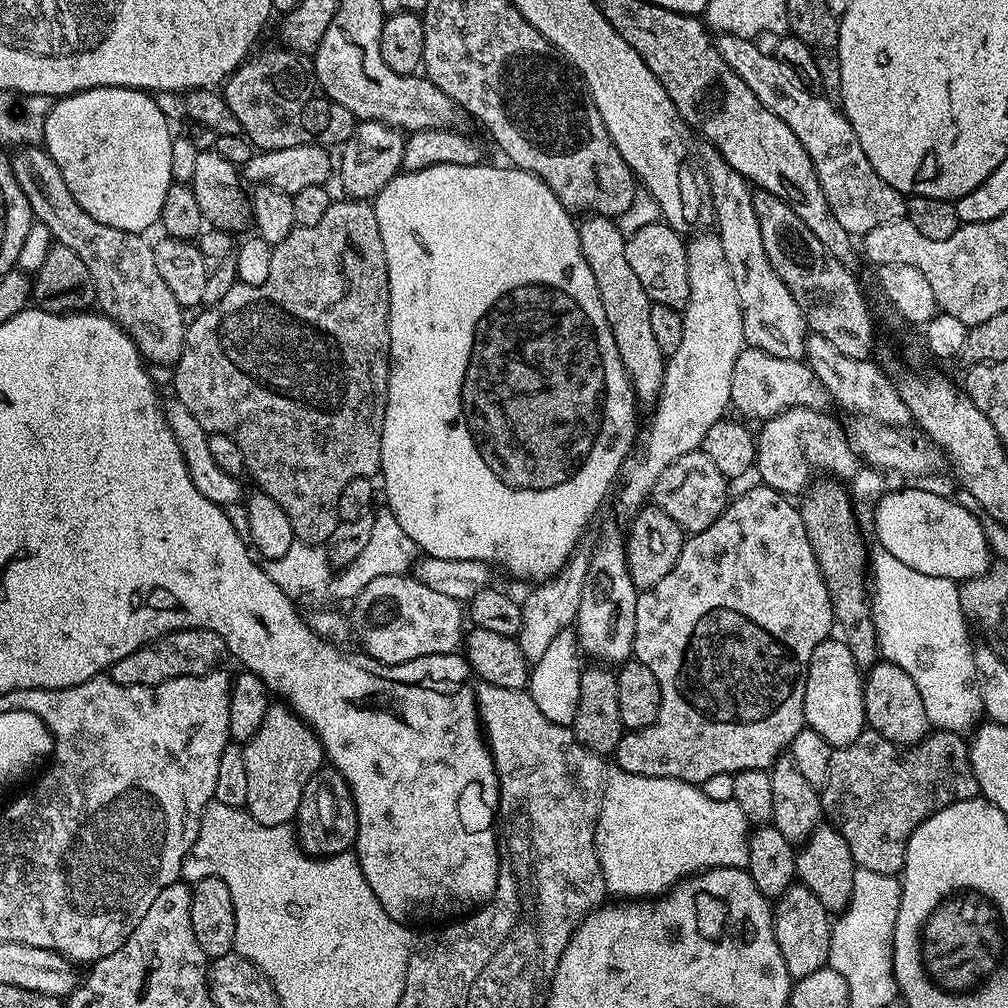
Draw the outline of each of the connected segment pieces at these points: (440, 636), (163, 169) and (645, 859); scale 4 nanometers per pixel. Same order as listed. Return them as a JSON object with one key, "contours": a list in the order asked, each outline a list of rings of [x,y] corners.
{"contours":[[[[412,574],[374,578],[374,582],[351,601],[350,608],[350,628],[360,639],[359,647],[373,660],[384,664],[456,652],[466,632],[466,612],[461,601],[437,594],[430,586],[422,586]]],[[[91,88],[85,92],[75,92],[73,96],[59,97],[49,107],[46,114],[42,141],[44,151],[50,154],[50,158],[54,158],[67,188],[70,189],[70,194],[74,194],[74,202],[78,202],[78,206],[82,206],[82,210],[86,214],[90,214],[90,218],[94,218],[106,226],[114,226],[118,230],[141,234],[147,233],[147,228],[159,221],[162,202],[166,202],[166,190],[170,190],[170,186],[174,183],[170,170],[170,150],[172,149],[174,132],[168,129],[168,120],[164,117],[163,110],[152,100],[155,99],[149,93],[140,91],[139,88]]],[[[613,771],[607,777],[604,786],[604,797],[600,807],[600,817],[596,823],[596,853],[598,862],[602,866],[604,875],[604,886],[609,893],[612,892],[616,898],[655,898],[663,896],[668,889],[675,884],[679,884],[686,876],[694,876],[704,872],[708,868],[742,868],[747,869],[748,855],[750,846],[748,838],[750,835],[750,825],[746,814],[742,814],[740,807],[736,805],[735,800],[714,801],[708,798],[700,786],[688,784],[684,780],[675,780],[674,778],[646,778],[642,774],[630,774],[629,772]]]]}

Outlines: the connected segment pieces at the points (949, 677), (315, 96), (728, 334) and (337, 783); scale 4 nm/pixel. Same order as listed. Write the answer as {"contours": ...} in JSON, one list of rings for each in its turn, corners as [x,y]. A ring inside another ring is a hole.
{"contours":[[[[876,550],[870,556],[870,603],[880,655],[887,663],[902,666],[902,670],[914,678],[914,686],[918,686],[918,694],[922,694],[922,706],[926,706],[929,725],[941,732],[971,733],[981,723],[984,703],[976,675],[974,644],[968,641],[970,624],[960,605],[957,581],[918,574],[918,570],[910,570],[910,566],[898,562],[894,554]]],[[[287,46],[279,47],[249,55],[222,85],[223,98],[230,106],[230,110],[234,110],[234,118],[238,118],[241,133],[248,137],[253,149],[262,152],[307,144],[343,145],[356,129],[356,117],[350,114],[350,110],[346,110],[346,106],[334,102],[324,93],[311,63],[301,53],[294,52]]],[[[715,231],[704,232],[701,236],[693,235],[687,241],[688,273],[690,274],[690,298],[688,305],[683,308],[682,343],[672,356],[667,357],[664,366],[664,381],[660,397],[656,399],[652,412],[652,425],[648,428],[648,437],[643,437],[644,453],[635,457],[636,465],[629,467],[623,473],[620,488],[620,508],[629,514],[637,513],[646,504],[654,490],[654,482],[658,482],[662,470],[670,466],[682,454],[701,451],[704,439],[714,426],[714,422],[725,419],[729,411],[732,395],[730,382],[734,378],[734,362],[738,362],[738,354],[743,348],[744,331],[742,330],[742,306],[738,302],[738,286],[734,286],[734,278],[730,275],[730,266],[726,262],[726,254],[722,254],[722,242]]],[[[331,766],[318,769],[314,778],[306,782],[302,802],[298,802],[294,831],[300,847],[317,858],[337,856],[355,845],[357,830],[356,804],[352,801],[352,791],[346,778],[342,778],[340,771]]]]}

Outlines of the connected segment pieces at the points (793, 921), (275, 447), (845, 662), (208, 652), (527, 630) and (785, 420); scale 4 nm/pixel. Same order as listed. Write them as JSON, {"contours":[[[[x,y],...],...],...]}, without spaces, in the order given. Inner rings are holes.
{"contours":[[[[791,884],[786,894],[782,894],[779,900],[775,901],[772,925],[776,941],[782,950],[782,958],[786,962],[786,970],[793,981],[806,978],[806,974],[814,974],[814,970],[827,965],[833,921],[822,902],[818,902],[818,898],[814,898],[814,894],[810,894],[804,884]]],[[[336,198],[326,210],[326,214],[315,226],[299,226],[293,228],[290,235],[272,249],[272,257],[270,258],[270,278],[266,278],[266,282],[262,282],[262,286],[246,286],[237,282],[232,289],[223,295],[222,300],[216,305],[210,305],[203,310],[197,311],[196,316],[187,321],[184,330],[184,345],[180,351],[180,356],[175,362],[172,372],[172,388],[175,399],[182,402],[182,406],[186,406],[186,410],[190,410],[190,414],[194,414],[194,419],[198,421],[198,426],[202,426],[205,430],[214,434],[226,434],[226,438],[234,438],[234,442],[238,442],[238,447],[242,450],[242,458],[247,475],[252,475],[252,480],[256,483],[255,487],[259,491],[264,492],[270,498],[274,498],[274,502],[278,502],[278,506],[282,506],[286,518],[290,518],[290,530],[293,537],[297,541],[305,544],[327,545],[330,534],[334,534],[338,523],[338,494],[342,494],[342,489],[346,487],[346,482],[354,482],[354,478],[369,478],[375,477],[380,471],[380,447],[382,446],[382,426],[384,425],[384,415],[386,414],[386,402],[388,401],[388,375],[390,374],[390,334],[388,333],[388,311],[390,310],[390,282],[388,281],[388,267],[386,266],[386,250],[382,246],[382,234],[378,230],[378,218],[376,217],[375,207],[371,203],[354,200],[351,198]]],[[[843,639],[823,640],[814,649],[814,654],[810,654],[804,691],[804,722],[807,727],[818,730],[833,749],[850,746],[858,734],[866,731],[864,682],[862,669],[856,665],[854,654],[850,654],[850,646]]],[[[184,628],[134,650],[134,654],[126,654],[126,658],[114,662],[110,675],[122,686],[154,686],[179,676],[203,676],[228,659],[228,647],[221,636],[201,628]]],[[[577,550],[566,563],[564,569],[551,580],[537,583],[536,588],[528,597],[523,597],[520,609],[522,610],[522,626],[520,627],[520,649],[522,654],[529,660],[535,662],[546,654],[550,642],[558,638],[562,631],[571,629],[576,622],[578,608],[582,602],[584,584],[588,580],[588,565],[590,563],[589,553]]],[[[787,408],[759,425],[756,437],[755,471],[769,488],[784,493],[789,498],[801,495],[820,477],[851,482],[862,467],[848,440],[848,433],[827,411],[818,408]]]]}

